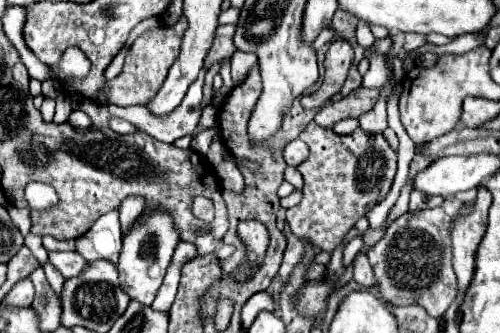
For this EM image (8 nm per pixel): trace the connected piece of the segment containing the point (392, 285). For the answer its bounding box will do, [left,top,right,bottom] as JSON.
[368,207,458,317]

